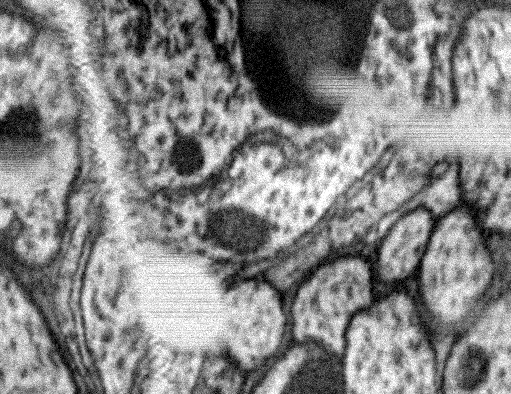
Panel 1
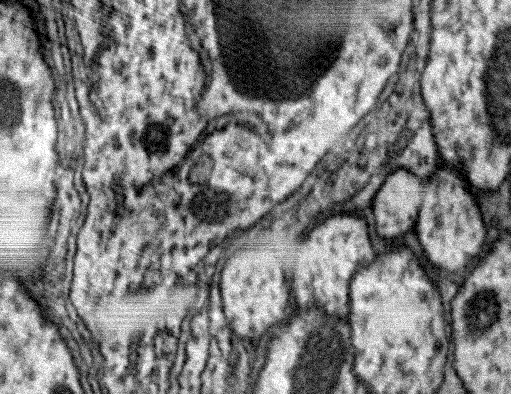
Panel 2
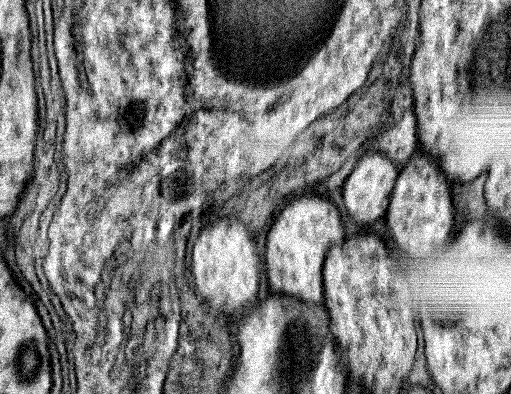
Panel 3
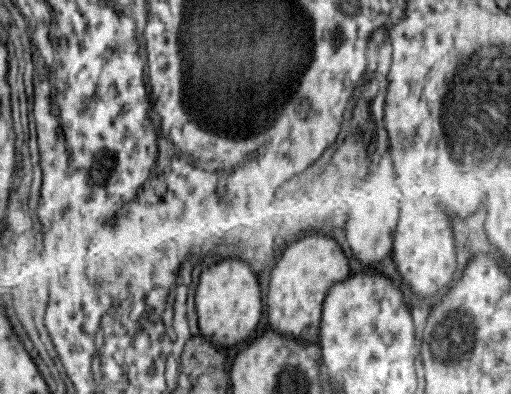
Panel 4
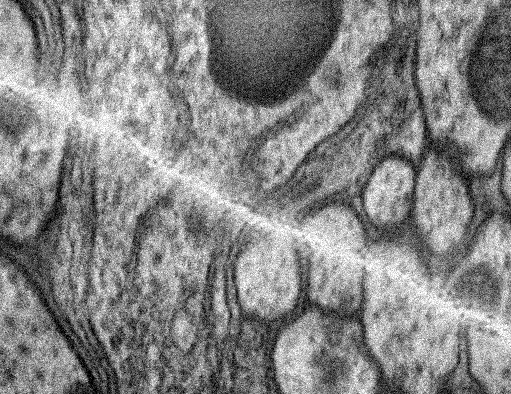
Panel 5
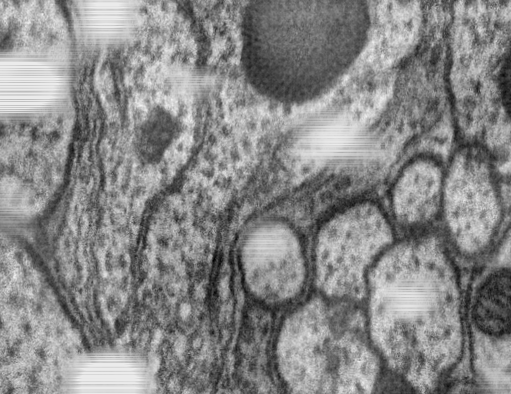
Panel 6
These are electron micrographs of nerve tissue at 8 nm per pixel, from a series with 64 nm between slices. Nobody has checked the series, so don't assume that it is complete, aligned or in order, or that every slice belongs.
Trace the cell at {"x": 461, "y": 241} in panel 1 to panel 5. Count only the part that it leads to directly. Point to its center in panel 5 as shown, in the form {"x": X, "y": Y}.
{"x": 442, "y": 209}

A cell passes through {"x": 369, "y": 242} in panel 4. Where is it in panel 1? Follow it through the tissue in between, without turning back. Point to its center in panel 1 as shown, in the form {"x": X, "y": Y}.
{"x": 402, "y": 250}

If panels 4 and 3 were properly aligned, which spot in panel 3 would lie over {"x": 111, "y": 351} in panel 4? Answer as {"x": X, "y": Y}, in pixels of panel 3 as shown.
{"x": 111, "y": 304}

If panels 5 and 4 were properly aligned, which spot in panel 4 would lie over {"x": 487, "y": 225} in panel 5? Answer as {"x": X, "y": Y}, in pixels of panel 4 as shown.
{"x": 470, "y": 263}

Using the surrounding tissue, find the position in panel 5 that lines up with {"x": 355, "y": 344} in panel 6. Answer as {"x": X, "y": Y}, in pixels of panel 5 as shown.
{"x": 352, "y": 354}

